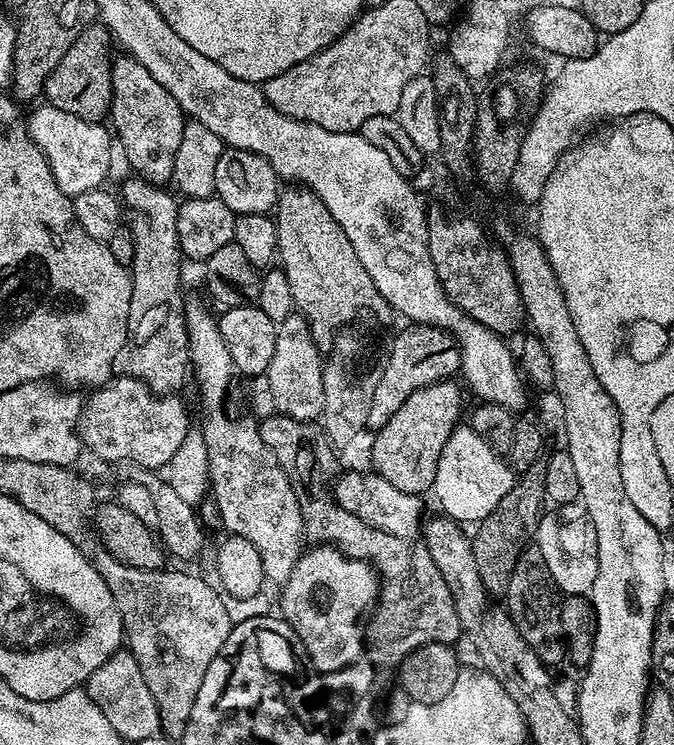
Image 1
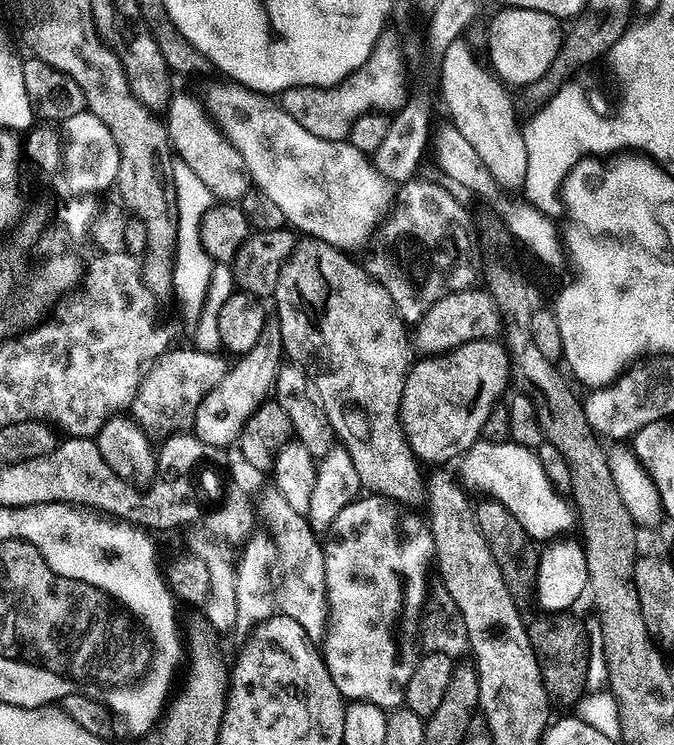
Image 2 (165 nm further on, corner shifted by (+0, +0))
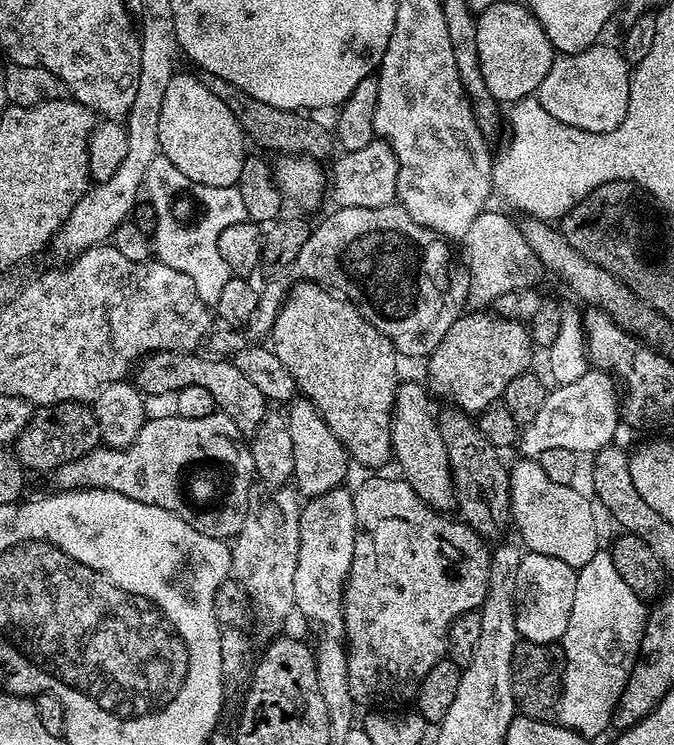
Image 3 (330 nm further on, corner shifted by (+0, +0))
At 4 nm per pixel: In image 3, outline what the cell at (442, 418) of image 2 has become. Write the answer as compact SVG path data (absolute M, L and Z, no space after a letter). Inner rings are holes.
M468 310L456 319L450 330L446 330L446 338L442 338L431 356L427 357L426 384L437 397L445 396L448 399L445 401L462 411L480 414L491 409L491 404L503 397L513 378L533 367L532 352L532 337L521 321Z

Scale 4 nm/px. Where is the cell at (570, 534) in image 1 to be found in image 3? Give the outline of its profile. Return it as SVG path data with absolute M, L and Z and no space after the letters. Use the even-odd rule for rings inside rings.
M529 551L521 555L516 583L516 634L521 641L555 645L562 640L573 609L576 573L553 556Z

